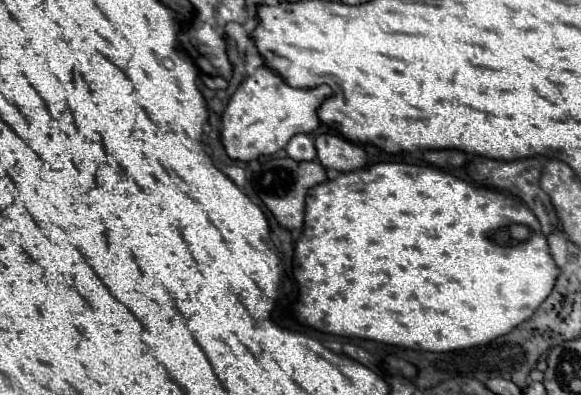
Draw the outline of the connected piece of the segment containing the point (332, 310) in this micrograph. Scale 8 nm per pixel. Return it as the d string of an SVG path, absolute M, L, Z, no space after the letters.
M383 162L342 173L338 179L328 179L308 191L306 197L306 217L304 217L304 233L294 249L294 277L298 283L308 283L300 287L300 299L294 305L296 319L304 325L310 325L322 333L342 335L342 337L358 337L382 341L388 345L408 347L416 351L432 351L446 353L458 349L480 347L496 337L508 335L514 327L524 323L534 315L534 311L546 301L552 293L554 283L560 275L558 265L550 255L550 247L546 235L540 229L536 215L518 199L506 197L492 189L476 189L466 181L454 177L452 173L444 173L438 167L430 165L412 165L401 162Z

